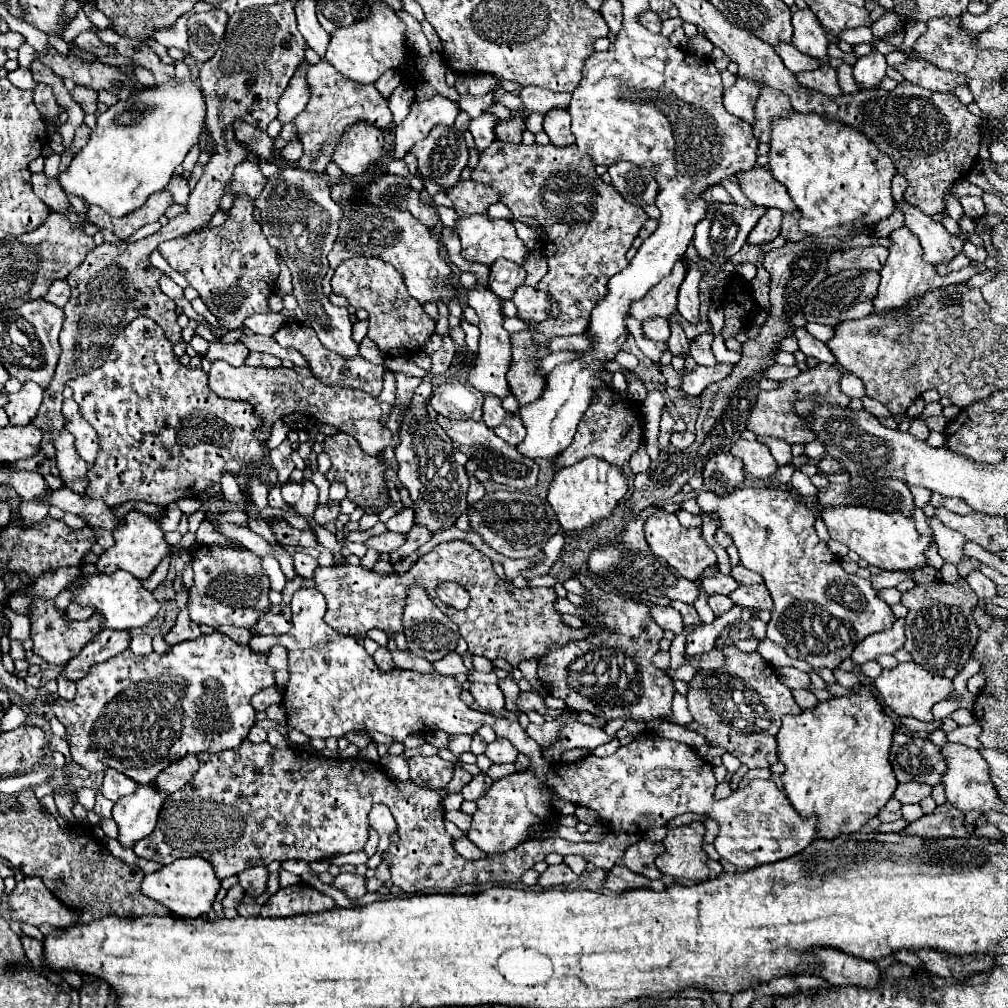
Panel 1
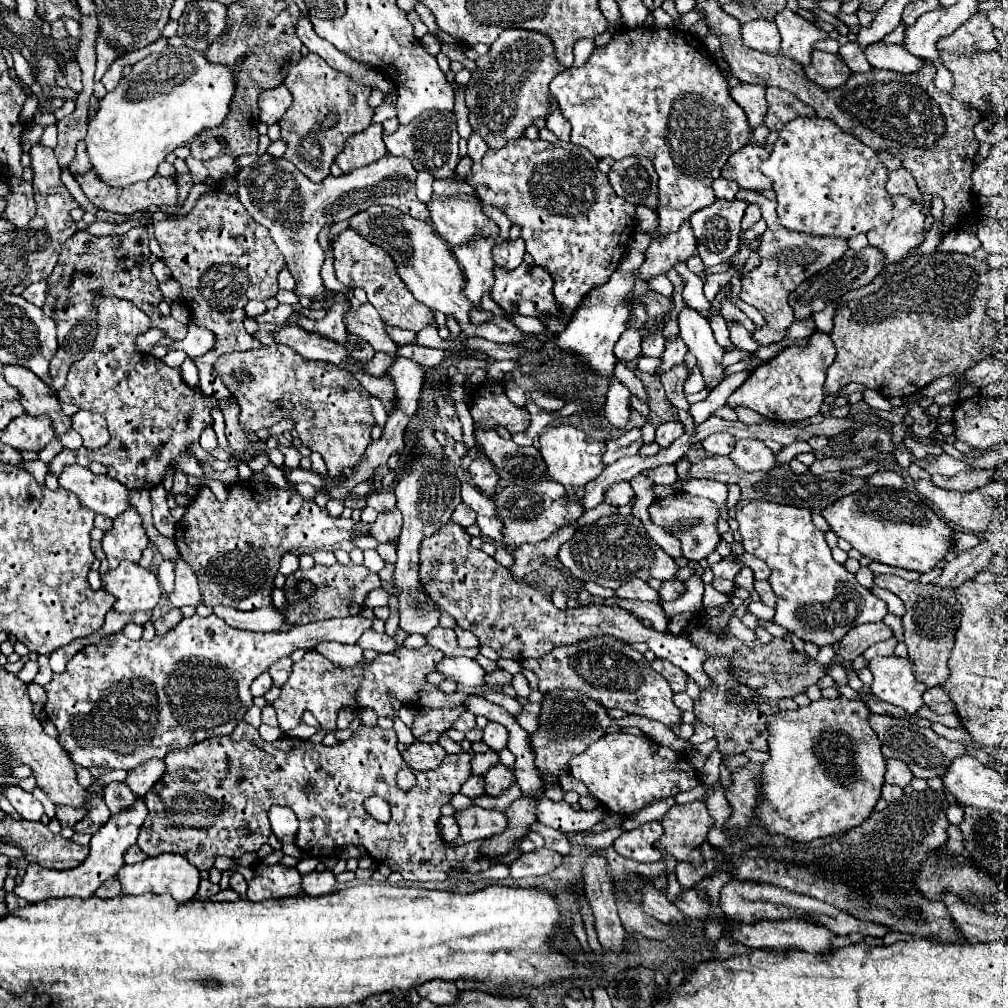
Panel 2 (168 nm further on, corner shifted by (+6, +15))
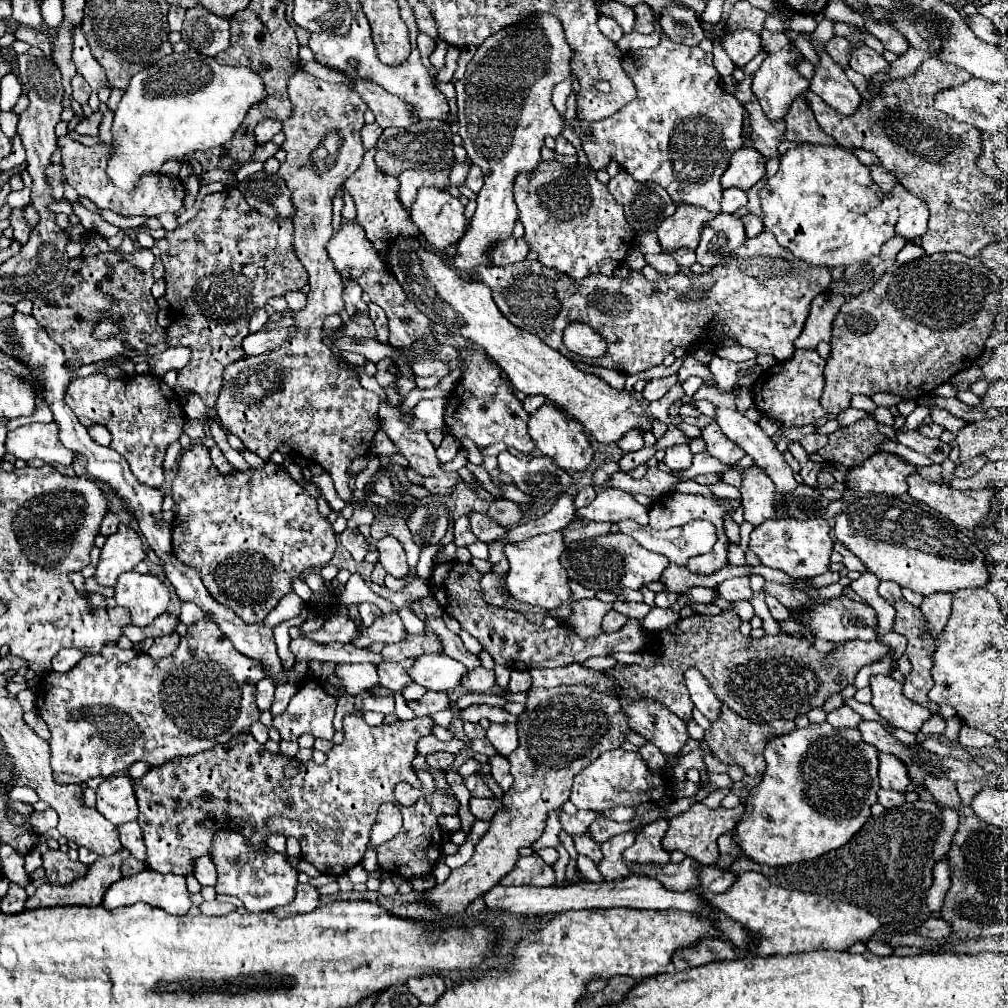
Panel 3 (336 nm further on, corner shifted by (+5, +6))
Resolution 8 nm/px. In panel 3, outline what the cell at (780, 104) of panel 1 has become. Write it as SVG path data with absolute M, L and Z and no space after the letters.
M801 96L797 98L797 102L793 102L793 106L789 110L789 118L785 118L785 124L787 124L787 134L785 134L787 140L793 140L797 144L805 144L805 142L809 142L809 144L827 144L827 146L837 144L831 136L827 136L819 128L807 100L801 98Z

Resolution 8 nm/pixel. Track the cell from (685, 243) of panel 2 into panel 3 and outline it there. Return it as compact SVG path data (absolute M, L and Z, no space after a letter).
M677 204L677 210L673 216L665 218L659 228L657 236L665 252L687 246L697 248L701 238L701 226L707 220L713 220L717 214L701 208L701 206L689 206L689 204Z

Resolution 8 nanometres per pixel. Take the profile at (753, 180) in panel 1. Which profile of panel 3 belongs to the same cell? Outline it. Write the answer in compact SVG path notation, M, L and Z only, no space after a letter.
M741 146L741 148L737 148L735 152L733 152L733 156L731 156L731 160L729 160L729 166L727 166L727 170L723 172L723 176L721 176L721 186L723 188L733 188L733 186L737 186L737 188L741 188L741 190L749 190L751 186L755 186L761 178L765 176L765 158L753 148L753 146Z

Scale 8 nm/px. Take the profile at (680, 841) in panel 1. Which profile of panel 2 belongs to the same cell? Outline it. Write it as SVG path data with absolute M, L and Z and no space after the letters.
M702 801L674 805L662 819L664 835L656 841L656 849L662 855L672 855L678 863L702 867L704 857L698 849L706 841L712 823L714 821Z

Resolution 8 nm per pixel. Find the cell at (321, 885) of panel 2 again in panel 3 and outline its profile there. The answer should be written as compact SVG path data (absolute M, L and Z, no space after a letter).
M297 884L295 900L283 908L275 908L273 914L277 914L279 918L285 918L285 916L293 916L293 914L307 914L307 912L315 910L317 906L319 906L319 892L309 884Z

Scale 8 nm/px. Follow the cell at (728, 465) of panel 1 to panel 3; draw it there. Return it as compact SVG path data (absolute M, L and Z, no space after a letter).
M713 422L711 426L707 426L703 430L703 436L701 438L707 444L707 452L711 456L715 456L719 462L727 464L727 466L739 462L745 456L745 452L721 432L721 428L717 426L717 422Z

